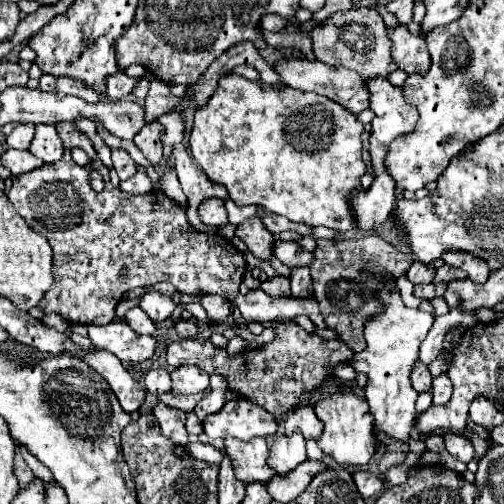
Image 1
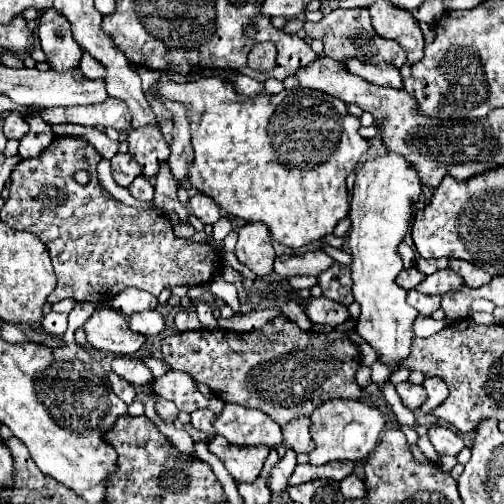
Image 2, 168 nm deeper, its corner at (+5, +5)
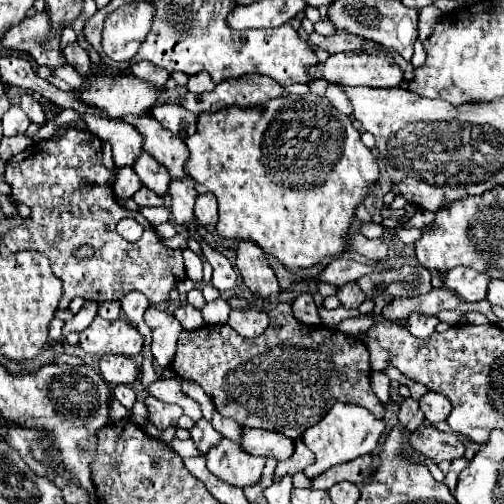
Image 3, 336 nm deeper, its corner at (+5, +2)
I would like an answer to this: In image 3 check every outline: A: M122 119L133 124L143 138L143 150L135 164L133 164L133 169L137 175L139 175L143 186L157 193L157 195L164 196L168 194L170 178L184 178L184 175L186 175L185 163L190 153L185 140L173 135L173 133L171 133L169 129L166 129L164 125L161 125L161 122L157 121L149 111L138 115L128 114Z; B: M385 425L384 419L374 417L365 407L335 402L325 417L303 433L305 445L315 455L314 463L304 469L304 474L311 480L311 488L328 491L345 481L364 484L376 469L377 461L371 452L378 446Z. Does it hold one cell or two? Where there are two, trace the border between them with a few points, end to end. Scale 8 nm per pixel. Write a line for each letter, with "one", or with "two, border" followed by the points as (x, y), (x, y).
A: two, border (143, 150), (146, 150), (159, 162), (168, 171), (170, 177)
B: two, border (370, 454), (361, 455), (351, 461), (330, 466), (310, 479)

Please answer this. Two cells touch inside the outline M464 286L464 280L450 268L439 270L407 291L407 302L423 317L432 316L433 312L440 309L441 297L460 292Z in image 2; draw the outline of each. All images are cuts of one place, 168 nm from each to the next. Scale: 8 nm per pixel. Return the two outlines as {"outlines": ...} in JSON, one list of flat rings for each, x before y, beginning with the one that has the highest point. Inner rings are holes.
{"outlines":[[[450,268,439,270,430,276,426,276,423,281,415,287,415,290,428,296,444,296,453,292,460,292,464,286,464,280]],[[415,289,407,291,407,302,423,317,432,316,433,312,440,309,440,296,428,296]]]}

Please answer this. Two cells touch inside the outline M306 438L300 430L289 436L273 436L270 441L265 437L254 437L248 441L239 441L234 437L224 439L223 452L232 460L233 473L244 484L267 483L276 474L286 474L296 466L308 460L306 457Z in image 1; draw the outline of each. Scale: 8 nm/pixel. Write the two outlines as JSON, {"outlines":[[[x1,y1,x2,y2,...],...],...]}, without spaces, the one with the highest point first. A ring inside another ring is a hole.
{"outlines":[[[300,430,289,436,273,436,270,439,267,463,277,474,286,474,308,460,306,457,306,438]],[[256,436,248,441,239,441,230,437,223,441,223,452,229,454,232,460,233,473,244,484,254,482,265,484,277,474,267,463,269,439]]]}

